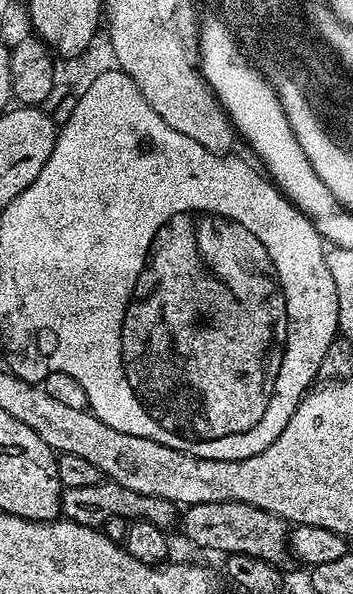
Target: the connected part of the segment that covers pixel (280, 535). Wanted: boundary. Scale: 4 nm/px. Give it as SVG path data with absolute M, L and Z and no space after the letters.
M218 500L208 504L189 504L182 509L181 524L183 520L183 532L199 548L212 548L222 554L245 554L258 560L264 560L270 564L282 565L283 559L289 556L289 524L288 521L275 516L269 510L261 510L257 506L249 506L245 502L233 502L232 500Z

